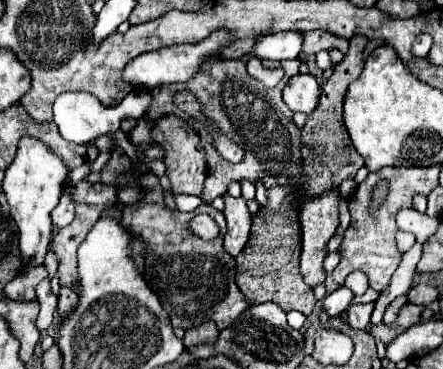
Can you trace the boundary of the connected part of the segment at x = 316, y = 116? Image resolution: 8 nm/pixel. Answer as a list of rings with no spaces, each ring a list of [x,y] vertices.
[[[352,37],[350,49],[344,55],[340,63],[334,65],[334,73],[330,79],[322,83],[322,95],[318,107],[308,115],[306,125],[302,127],[302,153],[306,159],[306,193],[316,195],[318,191],[326,191],[326,187],[340,185],[340,181],[350,179],[356,175],[356,171],[364,165],[360,153],[354,149],[344,119],[342,119],[342,103],[348,85],[358,79],[362,67],[364,67],[364,37]]]

